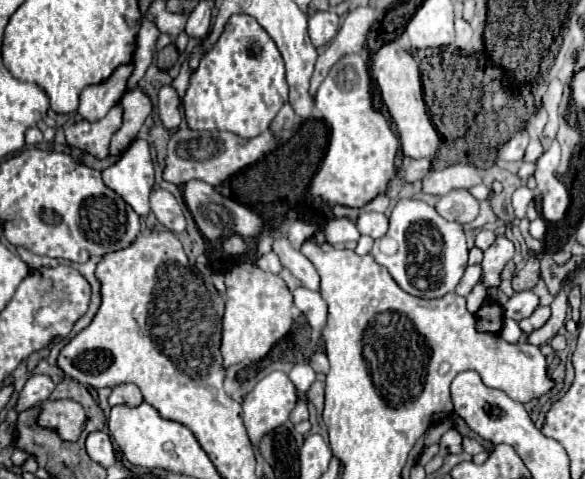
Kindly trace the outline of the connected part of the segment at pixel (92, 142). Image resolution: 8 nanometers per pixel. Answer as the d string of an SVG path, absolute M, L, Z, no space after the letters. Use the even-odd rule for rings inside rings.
M115 104L105 118L97 122L75 122L65 130L67 144L71 148L79 148L83 152L89 152L95 158L107 158L109 156L109 142L111 136L121 128L123 124L123 108L121 104Z

